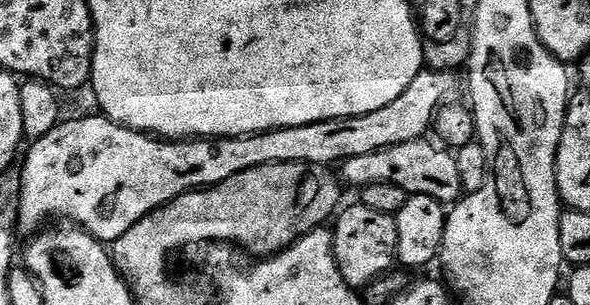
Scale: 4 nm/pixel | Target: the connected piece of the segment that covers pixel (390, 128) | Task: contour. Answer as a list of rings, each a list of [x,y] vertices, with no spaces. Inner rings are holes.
[[[422,69],[391,104],[363,116],[323,120],[295,128],[268,130],[238,138],[166,140],[115,124],[104,116],[58,122],[47,136],[36,139],[24,151],[20,163],[21,191],[17,201],[17,225],[37,232],[52,218],[79,226],[100,242],[112,244],[143,216],[192,190],[223,184],[247,168],[263,164],[306,162],[332,167],[367,152],[379,152],[395,144],[416,142],[430,133],[438,110],[450,101],[457,82],[444,70]]]

